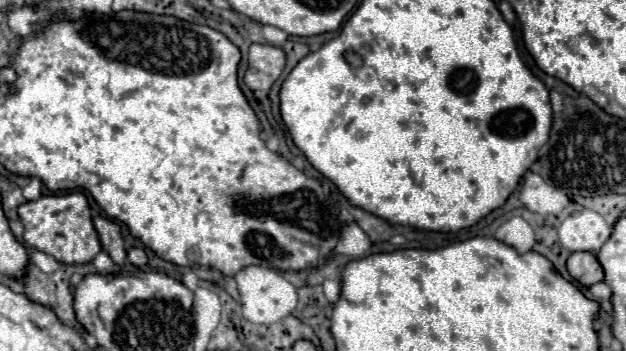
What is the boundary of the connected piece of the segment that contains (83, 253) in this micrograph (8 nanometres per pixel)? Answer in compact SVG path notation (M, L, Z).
M80 191L42 195L36 201L26 201L18 207L18 215L24 225L24 243L52 255L60 263L90 263L102 251L100 237L92 225L88 199Z

